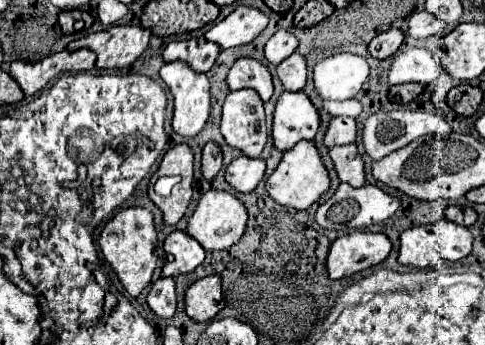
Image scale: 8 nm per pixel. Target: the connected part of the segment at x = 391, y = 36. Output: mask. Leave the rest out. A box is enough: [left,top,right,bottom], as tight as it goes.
[369,30,405,60]

